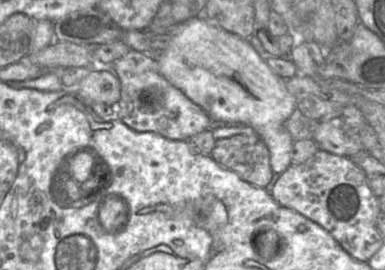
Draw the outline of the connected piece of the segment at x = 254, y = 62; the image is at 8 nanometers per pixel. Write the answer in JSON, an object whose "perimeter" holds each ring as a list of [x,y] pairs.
{"perimeter":[[[194,16],[169,29],[168,44],[162,54],[157,58],[157,63],[159,72],[163,75],[163,77],[173,86],[180,89],[191,101],[206,111],[212,121],[216,123],[225,122],[231,125],[247,125],[253,128],[255,133],[260,136],[269,150],[270,166],[273,173],[282,174],[291,165],[291,153],[294,140],[289,131],[286,129],[285,122],[289,119],[297,107],[296,99],[287,90],[285,79],[277,75],[270,68],[266,61],[253,48],[252,44],[249,42],[249,39],[241,38],[239,35],[225,30],[216,20],[211,20],[205,16]]]}

